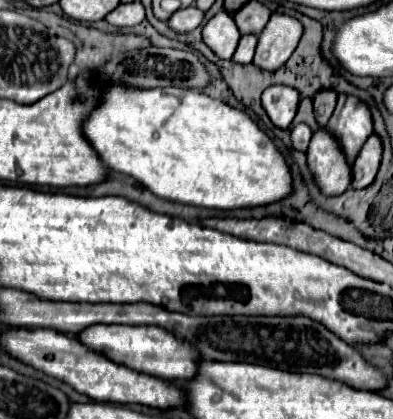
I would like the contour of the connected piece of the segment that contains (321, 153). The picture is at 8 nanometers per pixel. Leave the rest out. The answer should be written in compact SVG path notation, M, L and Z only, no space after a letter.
M318 128L318 132L312 136L308 148L308 166L316 176L318 188L326 196L338 196L350 188L352 166L336 136L332 136L326 128Z

